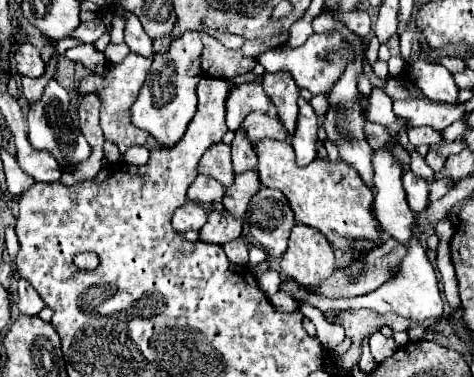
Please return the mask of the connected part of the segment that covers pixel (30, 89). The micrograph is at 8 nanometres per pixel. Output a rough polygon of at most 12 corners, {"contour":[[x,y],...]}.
{"contour":[[51,57],[43,76],[23,78],[23,96],[39,102],[47,82],[54,76]]}

